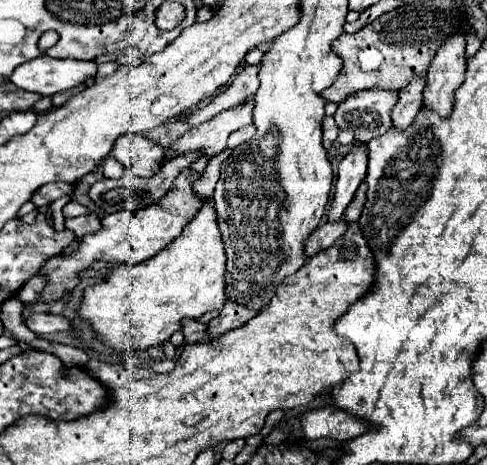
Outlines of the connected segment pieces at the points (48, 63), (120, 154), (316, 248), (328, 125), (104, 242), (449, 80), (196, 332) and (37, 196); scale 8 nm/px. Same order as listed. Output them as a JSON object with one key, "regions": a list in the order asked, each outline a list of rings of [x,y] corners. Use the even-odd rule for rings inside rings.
{"regions":[[[[39,56],[23,66],[17,66],[11,82],[27,92],[41,94],[35,107],[52,107],[51,96],[69,88],[75,88],[79,84],[85,84],[87,78],[93,78],[97,74],[97,64],[85,62],[85,60],[59,60],[51,56]]],[[[123,134],[115,140],[111,154],[133,174],[149,178],[159,170],[165,150],[141,134]]],[[[325,222],[321,224],[309,238],[309,244],[305,246],[307,256],[313,256],[315,252],[321,252],[329,248],[337,238],[341,238],[347,232],[347,222]]],[[[325,116],[325,118],[323,118],[323,146],[325,146],[327,150],[333,148],[333,142],[337,140],[337,134],[339,134],[339,128],[335,126],[333,116]]],[[[191,168],[183,170],[175,178],[167,196],[161,198],[157,204],[147,206],[139,212],[109,214],[109,216],[103,218],[103,230],[83,236],[77,250],[73,250],[69,256],[65,256],[65,254],[51,256],[39,270],[47,278],[47,284],[45,284],[37,302],[61,300],[69,290],[73,290],[79,284],[79,274],[85,272],[85,270],[91,270],[95,262],[111,262],[111,264],[133,266],[133,264],[139,264],[139,262],[155,256],[159,250],[163,250],[175,236],[181,234],[183,226],[197,214],[199,206],[203,204],[201,198],[197,198],[191,190],[193,182],[199,176],[201,174],[193,172]]],[[[451,34],[439,46],[427,72],[427,90],[423,92],[423,106],[435,110],[439,116],[449,116],[457,88],[465,80],[465,36]]],[[[195,318],[185,320],[185,324],[183,324],[185,342],[189,342],[189,344],[199,344],[199,342],[203,342],[205,330],[207,330],[207,324],[203,324],[201,320],[195,320]]],[[[55,182],[55,184],[45,184],[41,186],[35,194],[33,194],[33,204],[35,206],[49,206],[51,202],[55,202],[57,198],[69,196],[73,192],[73,184],[63,184],[63,182]]]]}

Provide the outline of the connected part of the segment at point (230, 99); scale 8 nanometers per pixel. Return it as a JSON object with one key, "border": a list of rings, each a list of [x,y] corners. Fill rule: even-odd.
{"border":[[[245,66],[239,74],[235,74],[231,86],[229,86],[225,92],[221,92],[219,96],[215,96],[209,106],[205,106],[205,108],[201,108],[201,110],[195,110],[195,112],[187,118],[189,126],[203,124],[205,120],[209,120],[211,116],[219,114],[221,110],[227,110],[227,108],[231,108],[231,106],[237,106],[241,100],[251,98],[251,96],[255,94],[255,90],[259,88],[257,72],[259,72],[259,66]]]}

